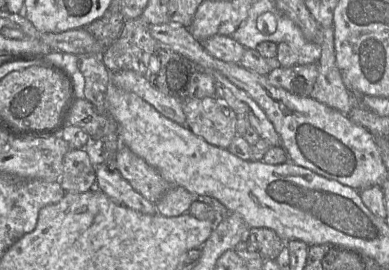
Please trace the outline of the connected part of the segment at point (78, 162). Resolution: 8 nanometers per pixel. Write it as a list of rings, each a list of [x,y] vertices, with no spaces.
[[[71,149],[63,160],[60,184],[66,192],[84,193],[95,188],[95,167],[89,151]]]

